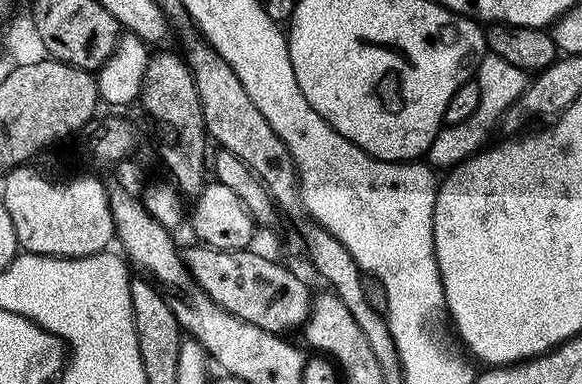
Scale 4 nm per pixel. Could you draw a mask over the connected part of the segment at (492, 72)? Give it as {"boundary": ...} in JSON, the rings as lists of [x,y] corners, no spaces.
{"boundary":[[[487,52],[480,58],[473,75],[473,81],[481,88],[481,100],[477,100],[477,112],[473,112],[468,120],[459,125],[443,125],[440,127],[433,144],[427,150],[426,161],[435,168],[451,168],[458,165],[472,154],[478,153],[488,145],[490,136],[503,121],[503,114],[525,92],[529,81],[528,71],[509,64],[509,60],[501,60],[501,56]]]}

